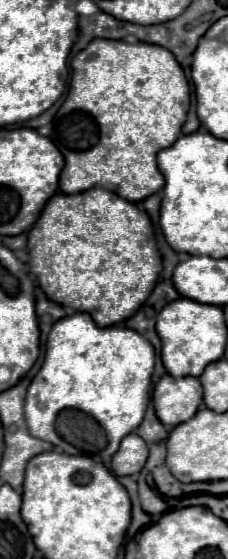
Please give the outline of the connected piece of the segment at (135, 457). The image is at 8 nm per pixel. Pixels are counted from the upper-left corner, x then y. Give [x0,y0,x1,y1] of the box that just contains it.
[112,433,148,475]

